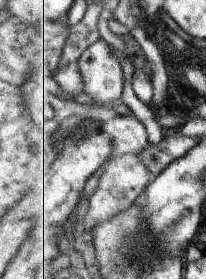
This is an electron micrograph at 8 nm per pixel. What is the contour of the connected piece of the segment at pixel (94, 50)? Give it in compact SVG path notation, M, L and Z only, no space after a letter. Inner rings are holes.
M97 40L83 53L79 63L84 75L84 91L97 101L96 105L111 108L113 101L121 101L125 71L108 42Z

